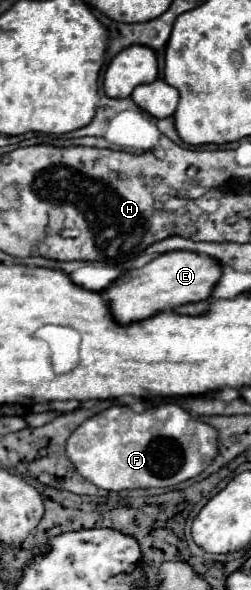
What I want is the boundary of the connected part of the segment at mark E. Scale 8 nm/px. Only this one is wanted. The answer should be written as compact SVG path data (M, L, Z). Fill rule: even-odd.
M178 250L178 252L160 254L138 270L124 272L118 280L112 282L112 288L108 288L104 296L110 302L116 322L130 324L154 316L158 312L176 308L180 304L208 300L220 278L222 278L222 264L218 260L206 254Z

